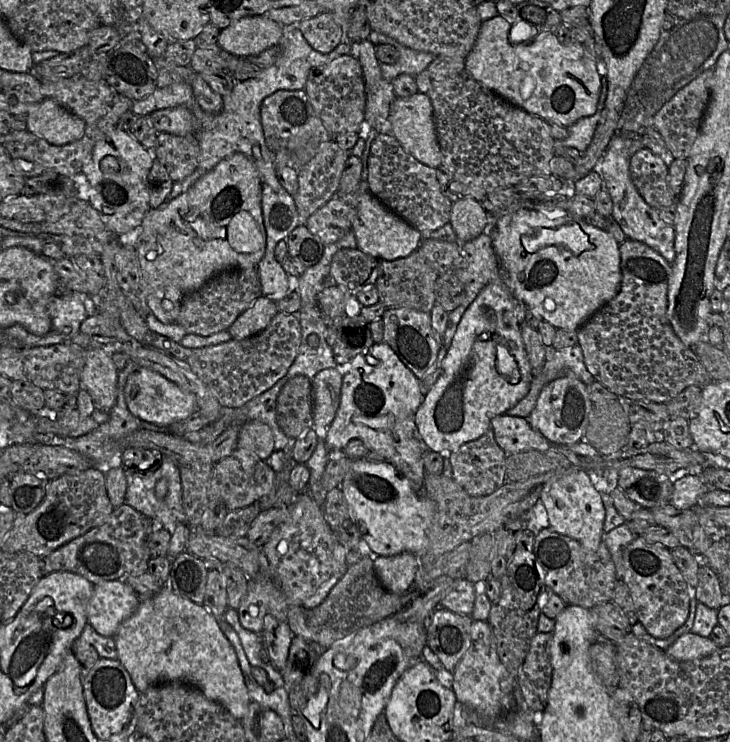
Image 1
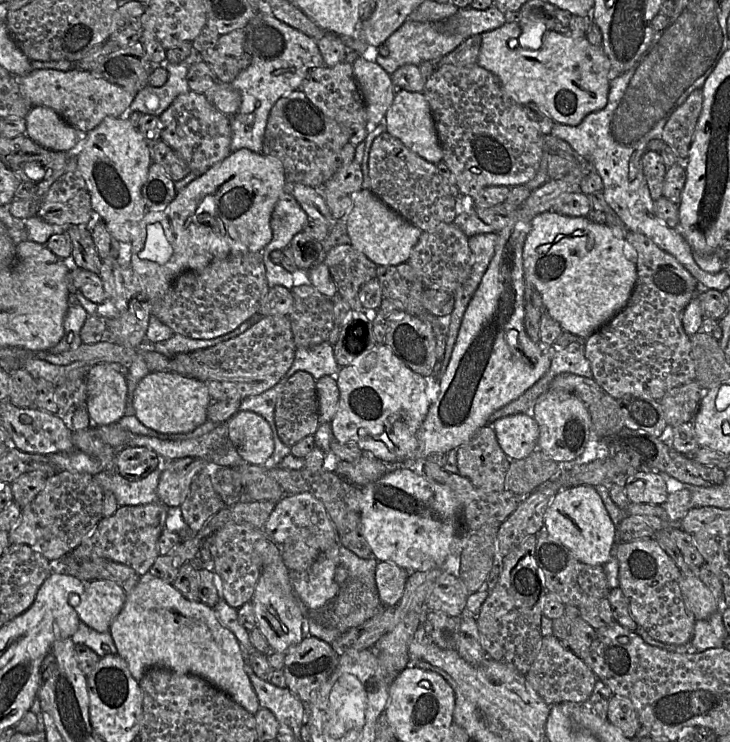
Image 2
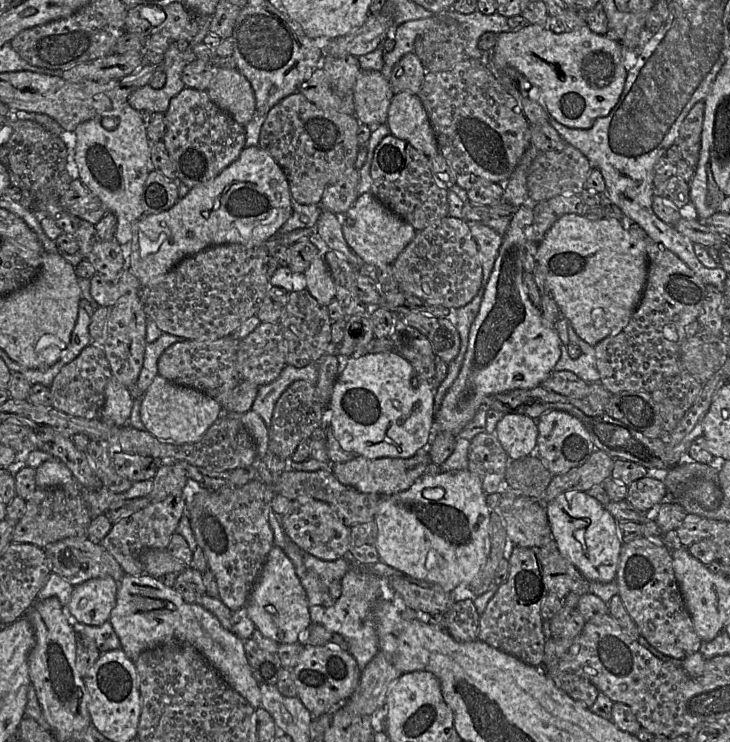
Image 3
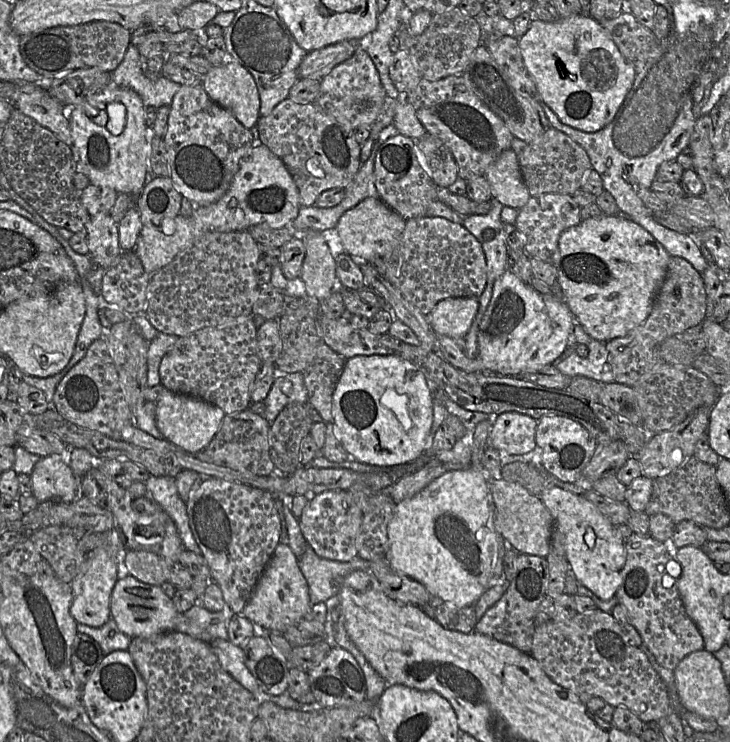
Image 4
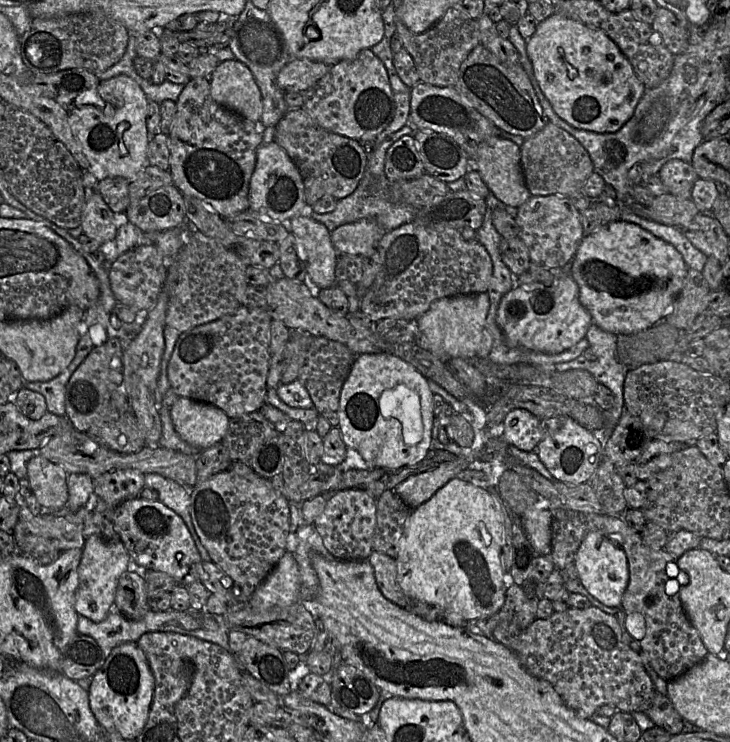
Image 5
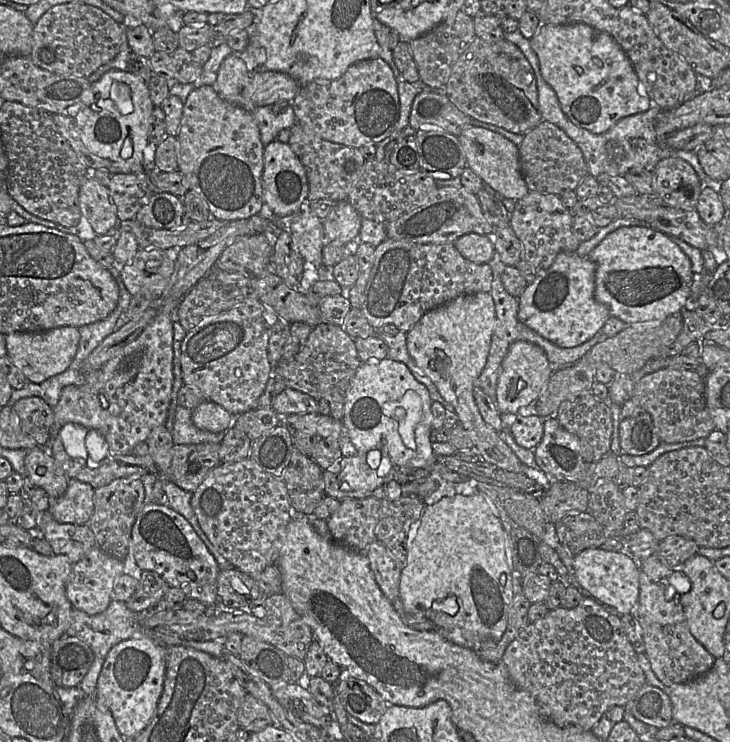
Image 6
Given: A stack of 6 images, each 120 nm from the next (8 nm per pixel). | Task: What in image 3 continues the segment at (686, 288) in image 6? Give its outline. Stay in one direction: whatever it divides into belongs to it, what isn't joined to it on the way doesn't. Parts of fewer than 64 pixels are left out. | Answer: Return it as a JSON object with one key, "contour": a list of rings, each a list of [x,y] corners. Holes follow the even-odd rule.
{"contour":[[[584,215],[561,216],[538,245],[535,260],[543,270],[550,296],[560,313],[573,326],[577,335],[593,347],[627,326],[646,285],[648,258],[643,242],[621,222],[607,217],[592,221]]]}

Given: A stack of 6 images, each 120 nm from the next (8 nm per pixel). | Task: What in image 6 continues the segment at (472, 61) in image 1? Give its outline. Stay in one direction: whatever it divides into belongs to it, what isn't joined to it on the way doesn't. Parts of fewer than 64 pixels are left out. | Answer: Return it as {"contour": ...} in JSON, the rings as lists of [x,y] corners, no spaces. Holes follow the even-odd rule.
{"contour":[[[584,23],[541,24],[529,40],[539,59],[543,78],[554,89],[562,111],[575,125],[601,134],[612,128],[619,120],[645,112],[651,107],[651,99],[643,89],[631,61],[609,34]]]}

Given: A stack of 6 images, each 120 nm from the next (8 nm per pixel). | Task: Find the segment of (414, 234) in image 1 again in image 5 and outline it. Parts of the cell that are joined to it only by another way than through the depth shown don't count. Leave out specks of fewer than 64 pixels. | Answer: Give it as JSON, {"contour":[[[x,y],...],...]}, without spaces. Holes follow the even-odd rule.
{"contour":[[[361,219],[334,229],[331,241],[338,254],[370,256],[384,233],[374,220]]]}

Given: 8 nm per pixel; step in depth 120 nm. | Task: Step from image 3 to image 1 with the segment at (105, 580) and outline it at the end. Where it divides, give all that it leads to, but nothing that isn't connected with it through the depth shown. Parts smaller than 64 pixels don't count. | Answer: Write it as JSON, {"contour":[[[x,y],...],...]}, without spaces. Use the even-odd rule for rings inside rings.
{"contour":[[[124,580],[94,584],[87,606],[88,624],[97,633],[114,637],[120,624],[139,607],[141,600]]]}

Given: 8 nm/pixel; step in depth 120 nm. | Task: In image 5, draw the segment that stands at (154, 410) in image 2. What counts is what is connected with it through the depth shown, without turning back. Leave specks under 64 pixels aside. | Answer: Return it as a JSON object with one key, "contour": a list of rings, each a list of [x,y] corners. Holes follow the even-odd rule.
{"contour":[[[178,397],[170,408],[176,432],[190,445],[208,449],[224,438],[229,417],[211,404]]]}

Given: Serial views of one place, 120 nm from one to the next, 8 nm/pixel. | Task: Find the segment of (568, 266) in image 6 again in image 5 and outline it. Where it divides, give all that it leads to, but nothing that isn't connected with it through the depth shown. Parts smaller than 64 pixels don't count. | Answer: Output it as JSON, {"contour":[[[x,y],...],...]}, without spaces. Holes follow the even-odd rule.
{"contour":[[[568,271],[555,275],[549,281],[529,285],[516,285],[500,301],[497,324],[508,346],[545,354],[559,354],[585,338],[593,320],[581,304],[578,284]]]}

